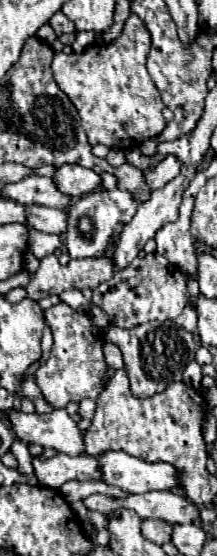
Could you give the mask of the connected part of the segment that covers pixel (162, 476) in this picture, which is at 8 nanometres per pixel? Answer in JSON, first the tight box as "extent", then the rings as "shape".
{"extent":[98,450,178,494],"shape":[[[118,450],[100,454],[98,464],[102,482],[118,486],[126,492],[142,494],[152,490],[170,490],[178,486],[178,472],[166,462],[148,464]]]}

